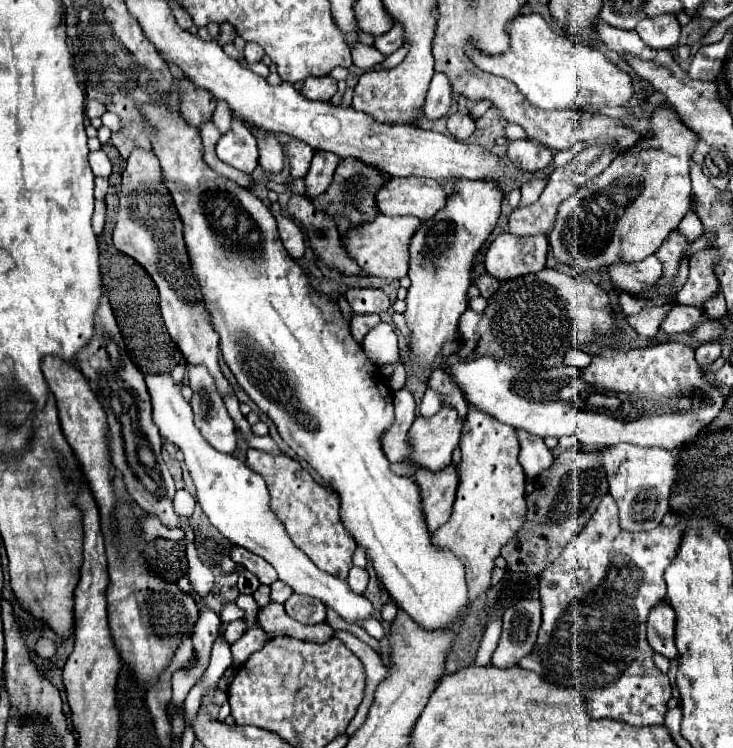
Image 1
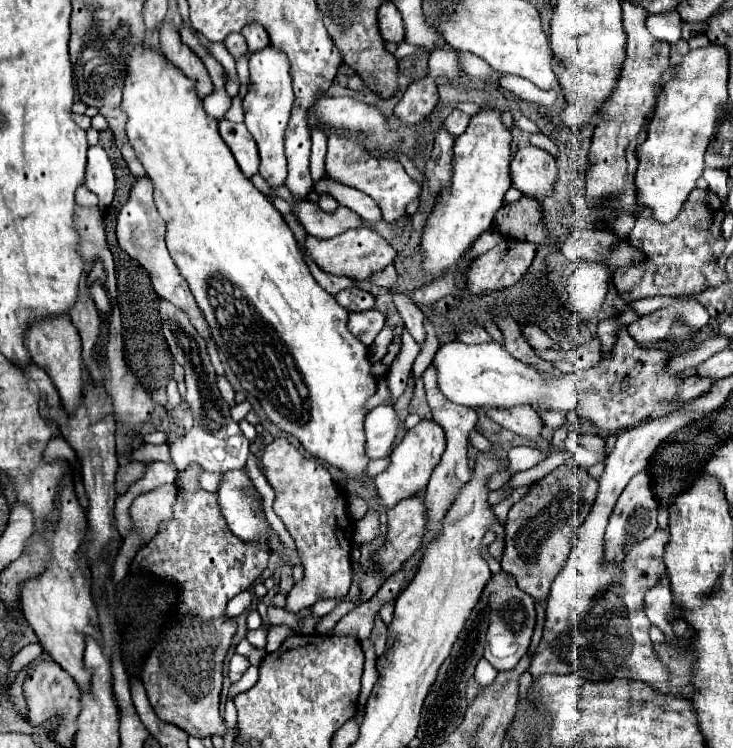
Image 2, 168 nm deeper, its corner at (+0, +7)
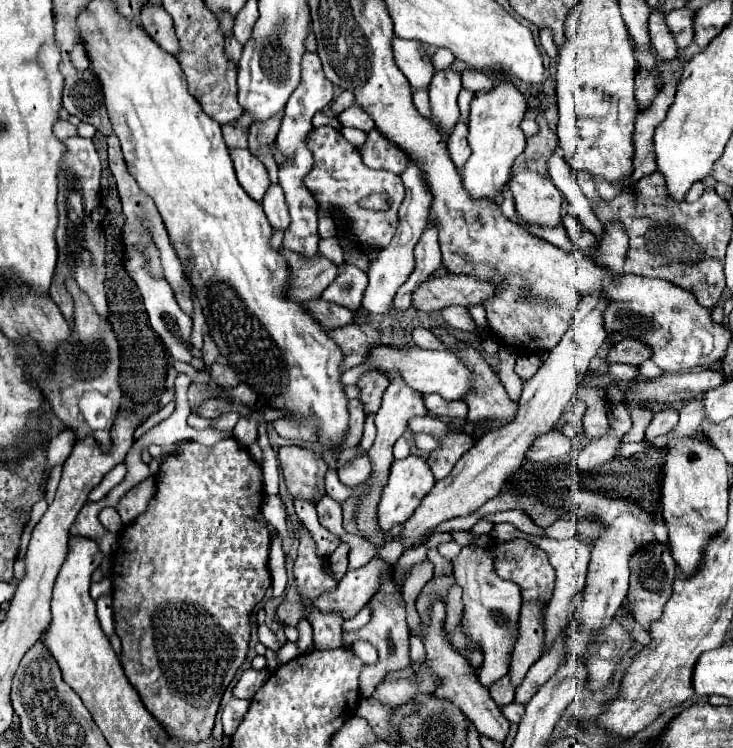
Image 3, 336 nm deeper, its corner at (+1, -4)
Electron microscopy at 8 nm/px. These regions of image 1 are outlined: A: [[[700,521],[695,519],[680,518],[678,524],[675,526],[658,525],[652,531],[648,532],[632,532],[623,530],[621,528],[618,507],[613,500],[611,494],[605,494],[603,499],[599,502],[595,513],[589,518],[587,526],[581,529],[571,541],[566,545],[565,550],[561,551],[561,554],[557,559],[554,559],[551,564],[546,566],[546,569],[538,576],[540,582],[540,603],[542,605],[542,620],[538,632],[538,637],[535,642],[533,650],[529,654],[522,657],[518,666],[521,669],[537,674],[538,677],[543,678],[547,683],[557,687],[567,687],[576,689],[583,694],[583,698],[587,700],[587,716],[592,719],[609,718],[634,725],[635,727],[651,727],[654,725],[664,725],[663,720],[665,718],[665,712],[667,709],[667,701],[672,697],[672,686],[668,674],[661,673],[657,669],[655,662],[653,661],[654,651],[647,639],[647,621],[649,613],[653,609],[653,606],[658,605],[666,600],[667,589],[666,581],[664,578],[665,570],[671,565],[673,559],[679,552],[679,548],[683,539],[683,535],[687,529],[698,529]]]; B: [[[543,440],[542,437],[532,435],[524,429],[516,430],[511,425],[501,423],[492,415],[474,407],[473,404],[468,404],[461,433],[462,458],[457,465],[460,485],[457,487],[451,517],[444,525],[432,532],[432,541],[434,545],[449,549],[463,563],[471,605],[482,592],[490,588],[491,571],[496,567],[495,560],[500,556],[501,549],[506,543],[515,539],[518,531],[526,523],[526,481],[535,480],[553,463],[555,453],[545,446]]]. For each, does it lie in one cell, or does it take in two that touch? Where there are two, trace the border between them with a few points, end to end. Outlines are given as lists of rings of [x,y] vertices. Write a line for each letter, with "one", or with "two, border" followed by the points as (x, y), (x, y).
A: one
B: two, border (517, 430), (516, 436), (519, 441), (517, 460), (526, 480)

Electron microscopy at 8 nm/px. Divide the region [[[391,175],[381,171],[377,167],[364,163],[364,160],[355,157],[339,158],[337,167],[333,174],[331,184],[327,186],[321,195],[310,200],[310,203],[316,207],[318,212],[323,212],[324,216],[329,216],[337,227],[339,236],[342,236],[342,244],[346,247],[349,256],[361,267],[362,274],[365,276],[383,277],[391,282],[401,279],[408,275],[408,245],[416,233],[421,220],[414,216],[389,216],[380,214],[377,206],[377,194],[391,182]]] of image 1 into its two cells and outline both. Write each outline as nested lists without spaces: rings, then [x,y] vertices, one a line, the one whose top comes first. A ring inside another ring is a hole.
[[[355,157],[339,158],[333,174],[331,184],[321,195],[310,200],[318,212],[329,216],[337,227],[339,236],[349,234],[351,230],[361,227],[365,223],[373,222],[379,216],[377,194],[391,182],[391,175],[377,167],[364,163],[364,160]]]
[[[379,214],[373,222],[365,223],[361,227],[351,230],[342,236],[342,244],[349,256],[361,267],[365,276],[383,277],[391,282],[408,275],[408,245],[416,233],[421,220],[414,216],[389,216]]]

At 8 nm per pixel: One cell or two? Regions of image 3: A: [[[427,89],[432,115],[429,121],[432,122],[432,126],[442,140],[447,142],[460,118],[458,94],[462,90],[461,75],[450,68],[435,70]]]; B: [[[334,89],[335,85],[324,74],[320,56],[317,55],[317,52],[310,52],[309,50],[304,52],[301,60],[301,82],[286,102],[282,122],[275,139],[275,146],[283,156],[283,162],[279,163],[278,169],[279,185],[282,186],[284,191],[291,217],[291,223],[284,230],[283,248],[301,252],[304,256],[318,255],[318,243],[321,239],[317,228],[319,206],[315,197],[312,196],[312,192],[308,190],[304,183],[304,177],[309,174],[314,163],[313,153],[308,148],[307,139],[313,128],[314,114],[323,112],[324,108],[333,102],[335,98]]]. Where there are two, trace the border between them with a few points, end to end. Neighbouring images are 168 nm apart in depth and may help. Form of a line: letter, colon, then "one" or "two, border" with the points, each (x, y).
A: one
B: one

